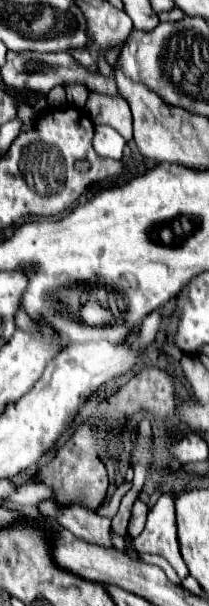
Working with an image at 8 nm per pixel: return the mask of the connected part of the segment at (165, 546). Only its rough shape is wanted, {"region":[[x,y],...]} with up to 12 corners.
{"region":[[174,494],[149,510],[145,530],[129,542],[135,554],[163,556],[183,580]]}

